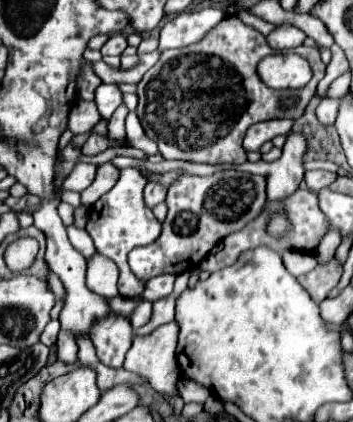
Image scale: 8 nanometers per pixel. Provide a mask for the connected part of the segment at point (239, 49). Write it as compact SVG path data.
M225 16L223 22L207 34L207 38L179 50L161 52L159 62L147 70L139 82L139 122L145 134L157 142L159 154L165 160L243 164L247 160L247 152L241 142L247 128L261 120L301 118L315 94L317 82L325 74L325 64L321 62L317 48L301 45L295 48L295 52L305 56L311 64L313 78L307 86L295 92L299 106L279 110L279 98L283 94L265 86L257 74L261 58L275 54L275 50L271 50L261 32L245 26L237 16Z

